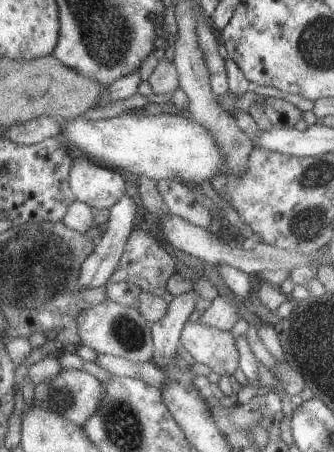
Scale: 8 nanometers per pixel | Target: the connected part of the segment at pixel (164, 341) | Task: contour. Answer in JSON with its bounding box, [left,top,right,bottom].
[151,289,200,366]

